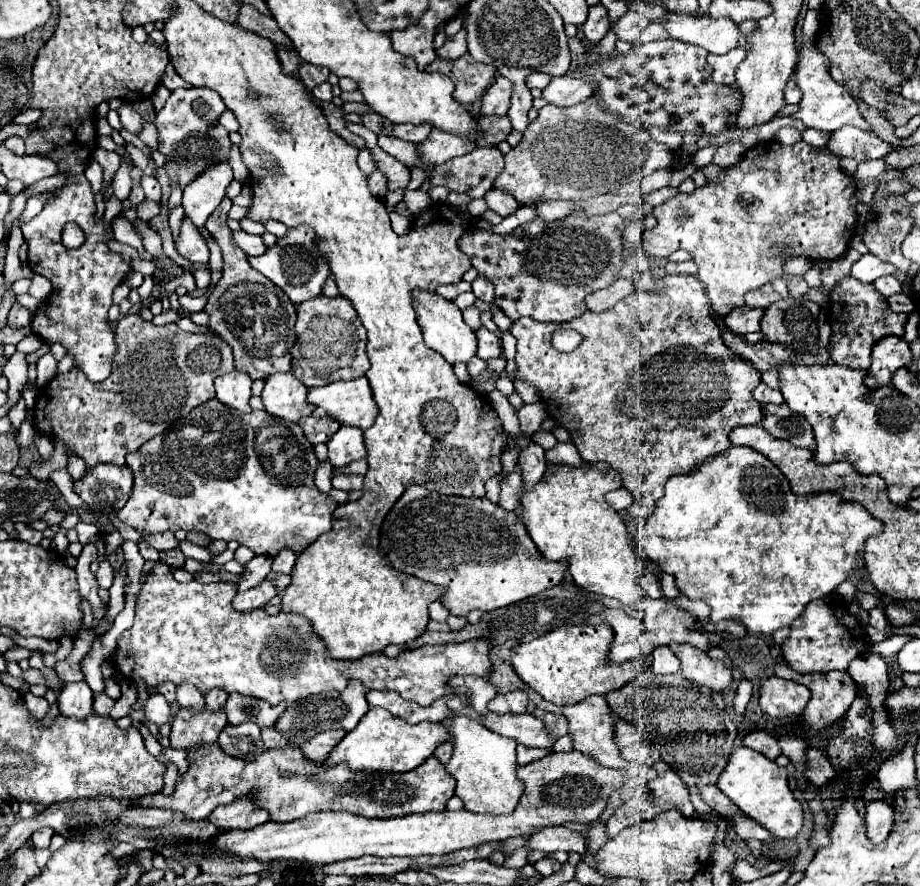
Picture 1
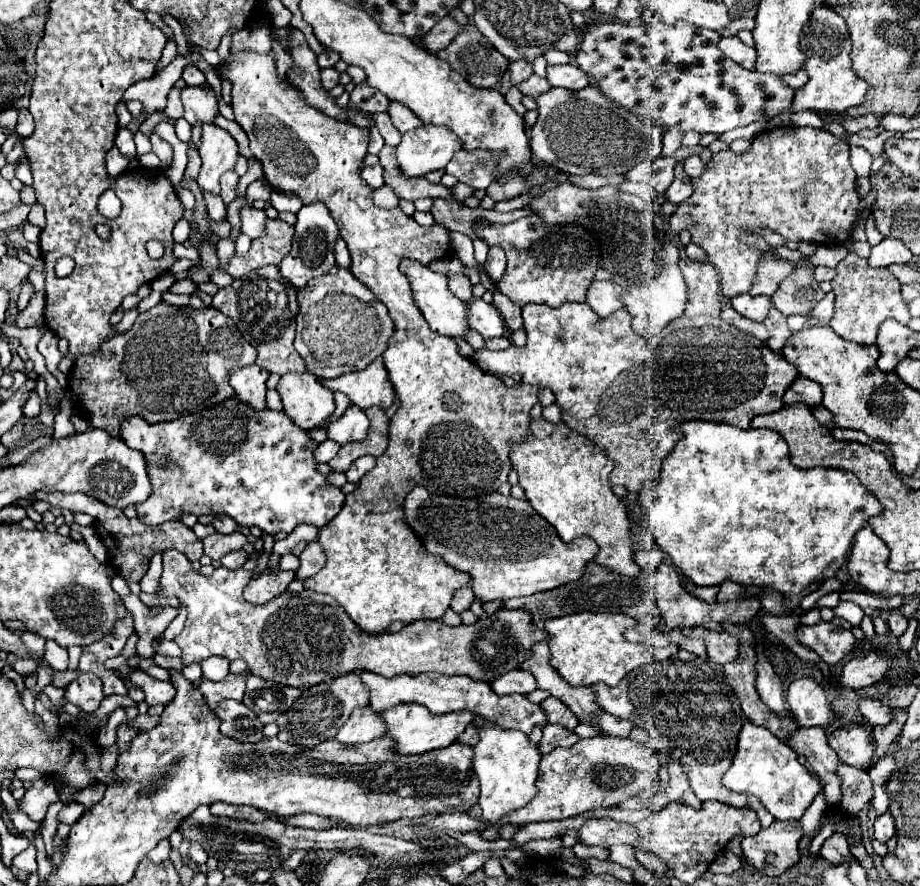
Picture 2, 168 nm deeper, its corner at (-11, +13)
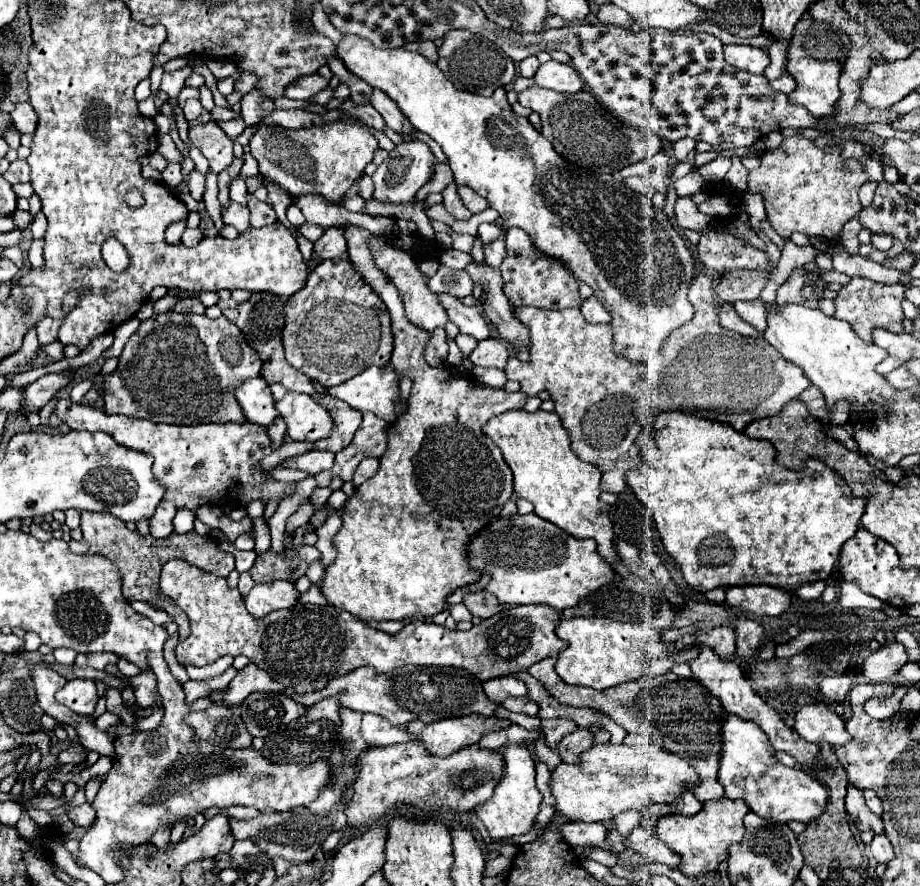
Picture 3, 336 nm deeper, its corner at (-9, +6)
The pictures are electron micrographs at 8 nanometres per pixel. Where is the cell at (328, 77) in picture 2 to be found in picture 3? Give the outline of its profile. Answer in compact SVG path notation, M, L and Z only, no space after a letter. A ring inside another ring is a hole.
M319 74L301 76L293 84L289 84L289 88L285 88L285 96L293 98L293 100L309 100L327 86L329 86L329 80Z

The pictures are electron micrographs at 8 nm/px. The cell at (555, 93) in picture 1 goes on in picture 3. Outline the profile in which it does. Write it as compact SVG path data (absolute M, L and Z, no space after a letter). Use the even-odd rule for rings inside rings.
M555 60L541 64L537 74L533 76L535 84L541 88L549 88L549 90L557 90L557 92L579 92L583 88L581 78L577 76L577 72L569 66L569 64L559 64Z

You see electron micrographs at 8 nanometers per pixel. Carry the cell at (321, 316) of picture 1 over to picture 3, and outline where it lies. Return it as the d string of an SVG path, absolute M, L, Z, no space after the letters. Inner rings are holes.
M323 260L307 278L305 286L295 292L285 304L285 328L283 328L283 346L287 362L293 368L301 370L307 378L319 382L323 388L343 384L355 374L363 372L369 366L385 366L393 352L393 334L391 320L381 298L373 294L369 286L363 284L349 260Z

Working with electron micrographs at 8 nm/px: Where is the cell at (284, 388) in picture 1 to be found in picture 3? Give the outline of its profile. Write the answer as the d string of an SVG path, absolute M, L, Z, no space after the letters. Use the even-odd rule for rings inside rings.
M287 392L281 400L275 402L275 408L283 416L287 424L287 434L293 440L317 442L329 436L333 428L333 420L329 412L309 394Z

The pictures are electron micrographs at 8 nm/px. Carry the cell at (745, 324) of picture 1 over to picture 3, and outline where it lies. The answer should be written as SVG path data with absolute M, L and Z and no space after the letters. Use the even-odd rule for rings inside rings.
M753 300L753 302L735 302L733 304L737 314L749 322L753 328L757 328L759 332L765 332L767 328L767 308L761 300Z

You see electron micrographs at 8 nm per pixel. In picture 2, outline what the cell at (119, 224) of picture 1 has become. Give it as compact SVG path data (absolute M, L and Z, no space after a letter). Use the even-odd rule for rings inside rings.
M181 219L181 221L177 221L177 225L173 229L173 239L177 243L183 243L189 239L189 233L191 233L191 223L187 219Z

